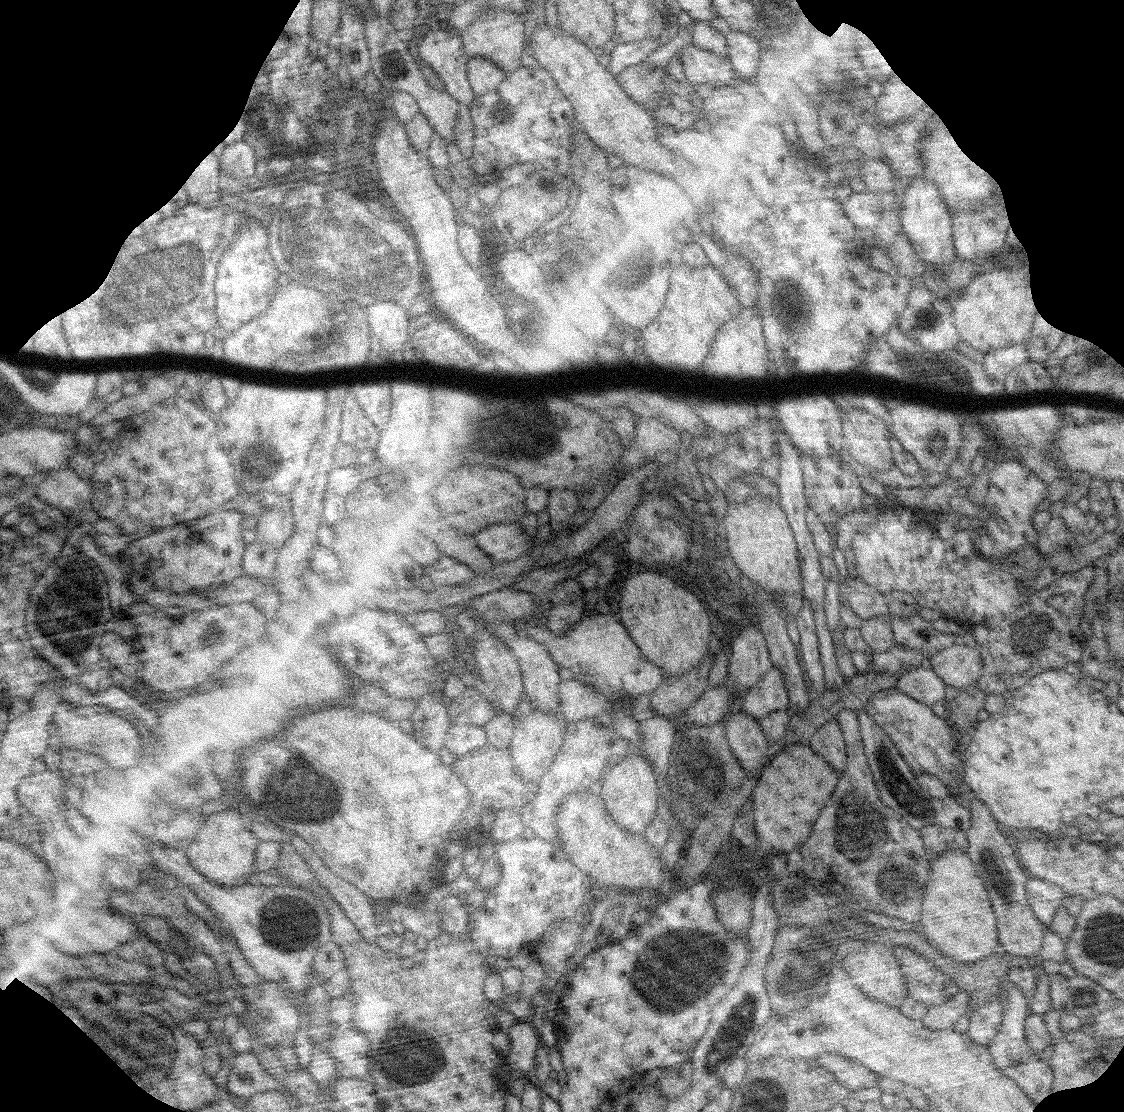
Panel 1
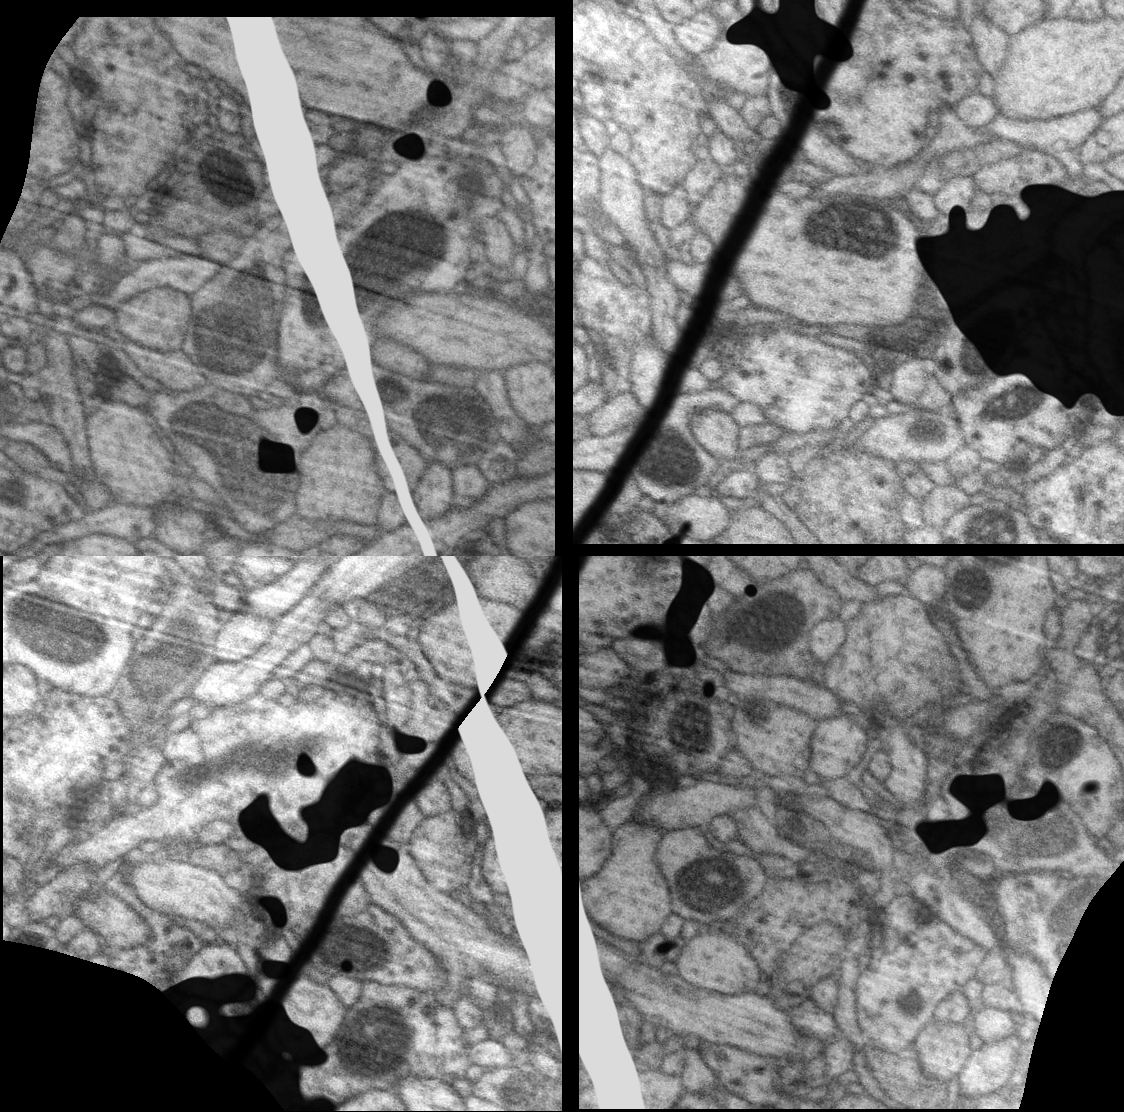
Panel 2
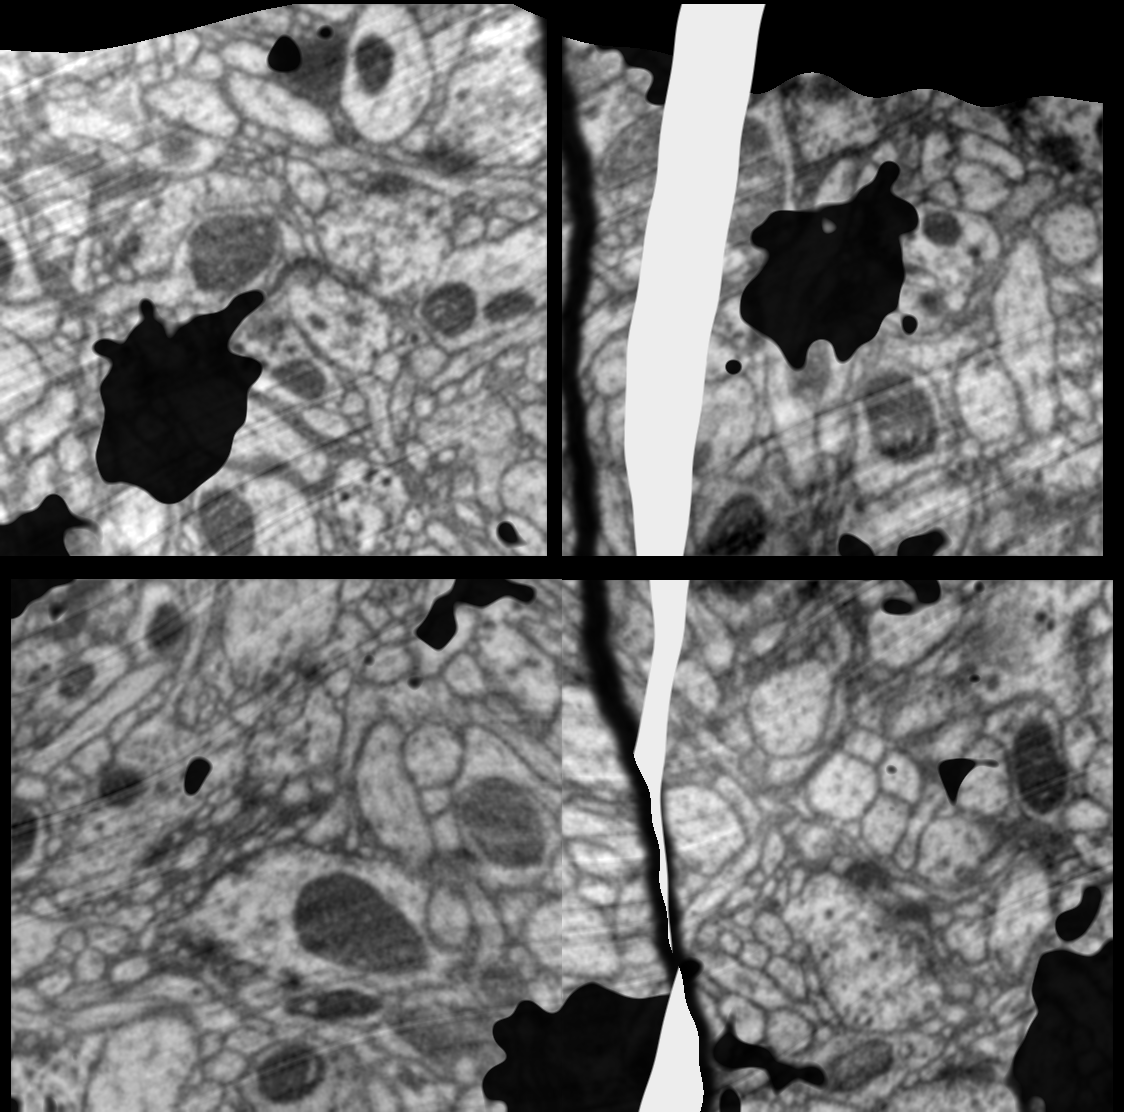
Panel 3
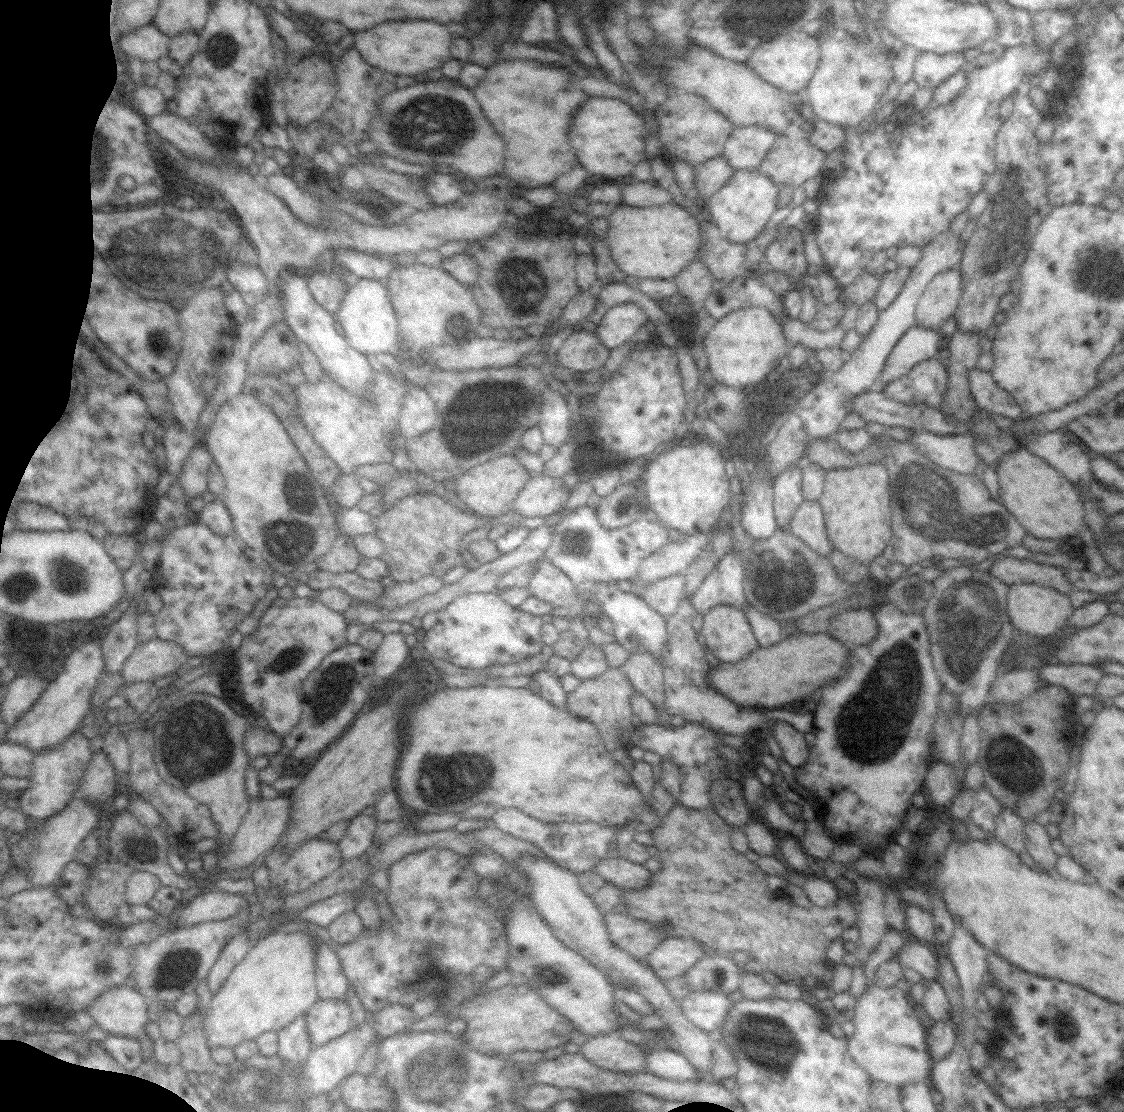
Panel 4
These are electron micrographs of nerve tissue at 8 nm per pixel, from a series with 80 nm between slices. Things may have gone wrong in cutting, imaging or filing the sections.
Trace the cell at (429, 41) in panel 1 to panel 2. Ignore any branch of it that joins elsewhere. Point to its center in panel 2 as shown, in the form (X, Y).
(992, 1024)

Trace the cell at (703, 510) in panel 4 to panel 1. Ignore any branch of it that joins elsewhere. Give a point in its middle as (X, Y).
(670, 627)

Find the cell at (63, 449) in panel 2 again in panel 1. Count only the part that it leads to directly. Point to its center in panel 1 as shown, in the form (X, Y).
(1044, 897)

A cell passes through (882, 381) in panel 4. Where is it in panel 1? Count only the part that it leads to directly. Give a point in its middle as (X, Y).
(924, 685)

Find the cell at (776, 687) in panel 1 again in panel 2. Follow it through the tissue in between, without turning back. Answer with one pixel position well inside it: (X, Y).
(432, 493)

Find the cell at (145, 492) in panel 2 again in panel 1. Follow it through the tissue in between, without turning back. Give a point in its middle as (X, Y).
(958, 919)

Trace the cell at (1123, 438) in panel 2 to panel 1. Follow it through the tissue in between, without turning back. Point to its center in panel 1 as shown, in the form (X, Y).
(62, 489)

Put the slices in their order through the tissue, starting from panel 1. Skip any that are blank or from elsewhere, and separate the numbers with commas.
1, 3, 4, 2

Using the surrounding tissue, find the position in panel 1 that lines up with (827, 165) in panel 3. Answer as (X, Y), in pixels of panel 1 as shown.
(377, 170)

